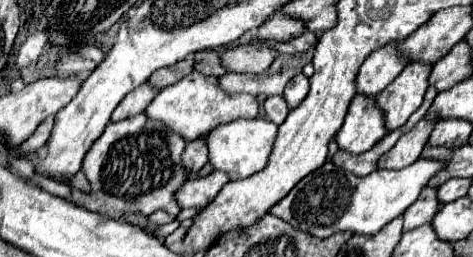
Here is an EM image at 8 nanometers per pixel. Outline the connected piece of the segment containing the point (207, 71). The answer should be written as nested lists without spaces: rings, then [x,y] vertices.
[[[198,51],[194,53],[194,71],[202,73],[202,75],[214,75],[220,77],[222,73],[226,73],[226,69],[222,69],[220,59],[218,59],[220,51]]]

